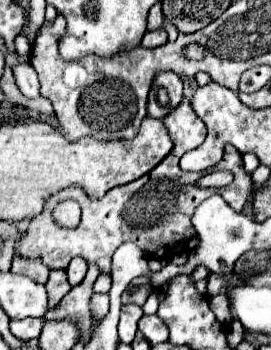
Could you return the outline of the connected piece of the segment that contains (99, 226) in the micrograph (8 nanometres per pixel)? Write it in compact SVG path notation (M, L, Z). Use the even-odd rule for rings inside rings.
M183 98L181 106L177 106L177 110L169 112L169 116L163 118L163 124L169 128L169 134L171 134L171 140L175 142L175 146L157 168L153 168L149 174L145 174L143 178L139 178L135 182L111 188L99 200L91 200L81 186L69 186L69 188L53 194L53 198L47 198L43 212L29 220L25 234L17 242L17 254L23 258L39 256L51 270L65 268L65 266L69 266L71 258L81 256L87 262L97 264L103 274L109 274L111 256L123 242L137 244L147 256L163 258L169 252L167 246L171 246L175 242L189 242L191 238L195 238L191 216L193 216L195 208L199 206L199 202L203 202L211 194L223 196L233 210L241 212L245 202L251 198L253 186L251 186L251 176L243 170L241 154L237 152L237 148L225 146L223 160L215 168L211 168L211 170L233 172L235 180L227 188L195 188L193 182L197 178L201 178L203 172L183 172L179 168L179 158L185 152L203 144L203 140L207 136L207 128L203 124L203 120L193 112L189 98ZM65 198L71 198L71 200L79 202L79 206L81 206L81 224L75 230L59 228L51 218L53 206ZM159 250L163 252L163 256L159 256Z

